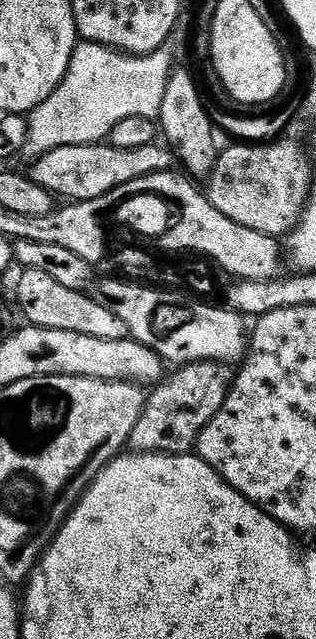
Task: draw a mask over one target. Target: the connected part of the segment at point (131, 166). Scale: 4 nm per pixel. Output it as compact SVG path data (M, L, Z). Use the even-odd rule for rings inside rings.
M110 143L59 146L42 154L43 158L35 165L33 180L52 195L59 196L60 193L61 196L67 197L63 199L70 199L72 202L106 198L122 185L124 188L135 180L168 172L175 159L172 152L168 148L165 149L153 146L153 143L140 145L136 149L118 149Z

